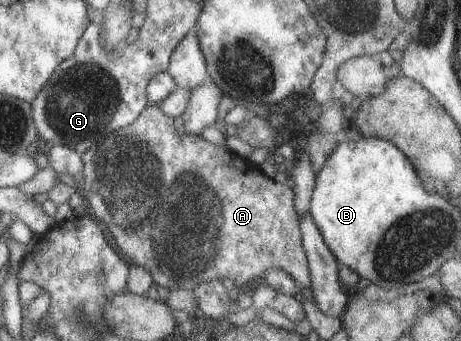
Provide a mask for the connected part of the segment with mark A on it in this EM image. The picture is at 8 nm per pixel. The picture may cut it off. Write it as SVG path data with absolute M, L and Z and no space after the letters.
M147 105L129 124L103 135L101 140L91 143L82 154L81 170L78 175L83 186L83 200L87 200L87 212L93 214L107 244L116 253L129 261L129 264L144 268L152 278L153 284L168 289L192 289L196 284L207 281L221 281L228 278L240 288L245 288L263 278L263 274L270 268L280 268L286 272L301 287L310 284L308 275L308 264L304 250L302 249L300 232L298 229L298 216L294 209L294 194L291 186L280 184L265 176L255 163L247 158L238 156L220 145L211 144L202 138L202 135L178 134L173 129L173 119L165 116L158 105Z

